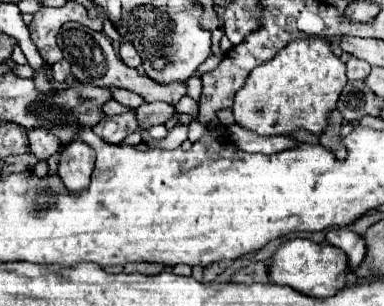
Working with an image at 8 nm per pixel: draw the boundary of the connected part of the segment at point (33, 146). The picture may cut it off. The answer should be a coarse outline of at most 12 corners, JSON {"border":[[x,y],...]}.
{"border":[[46,129],[28,131],[30,151],[46,161],[62,147]]}

